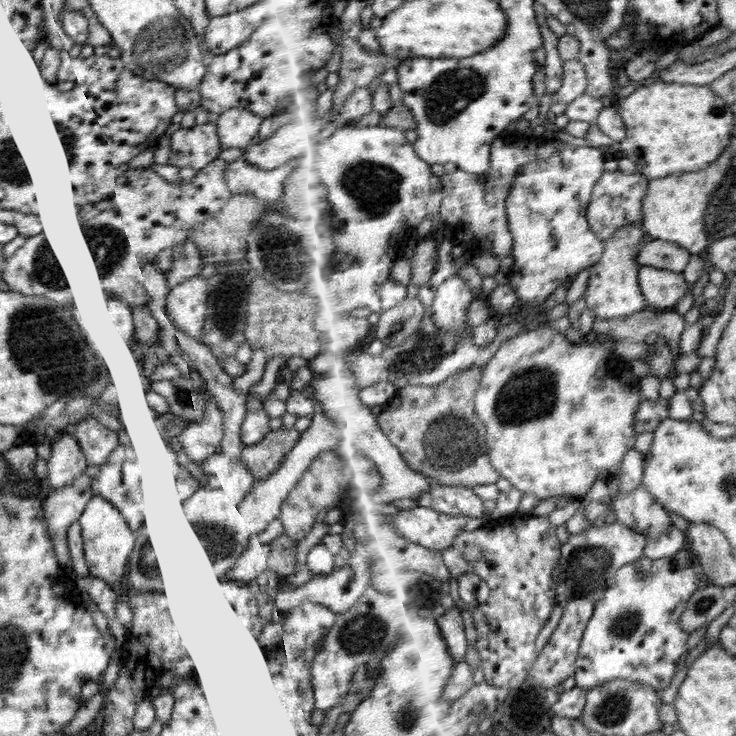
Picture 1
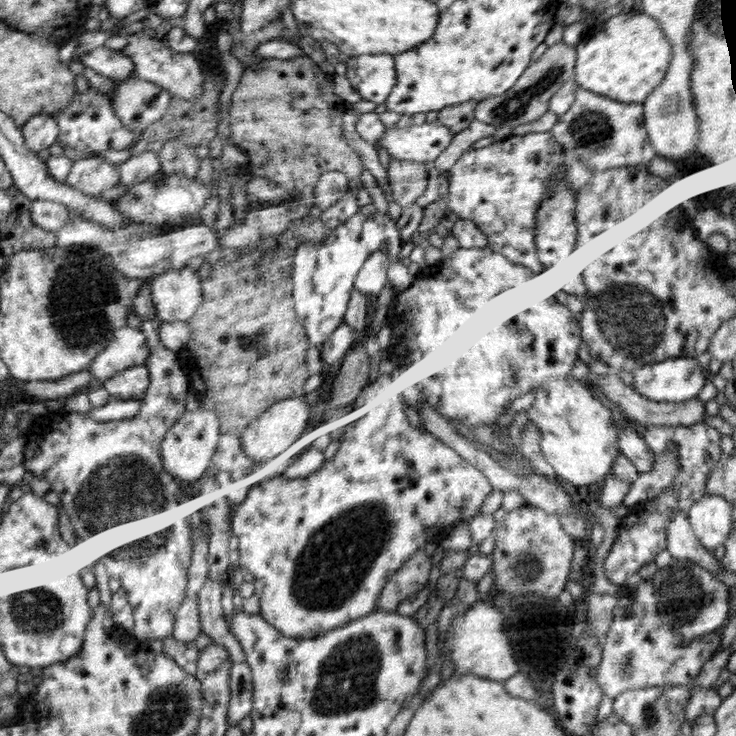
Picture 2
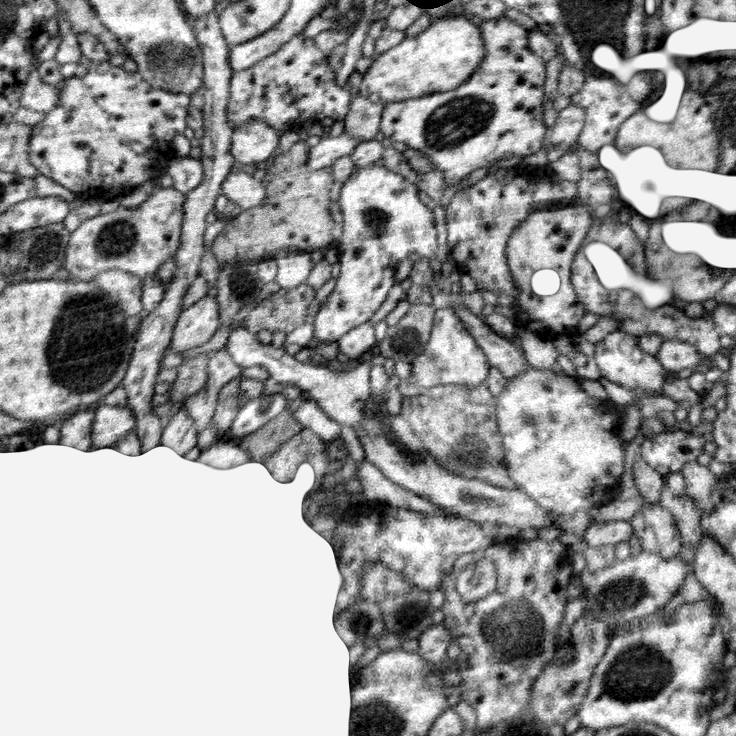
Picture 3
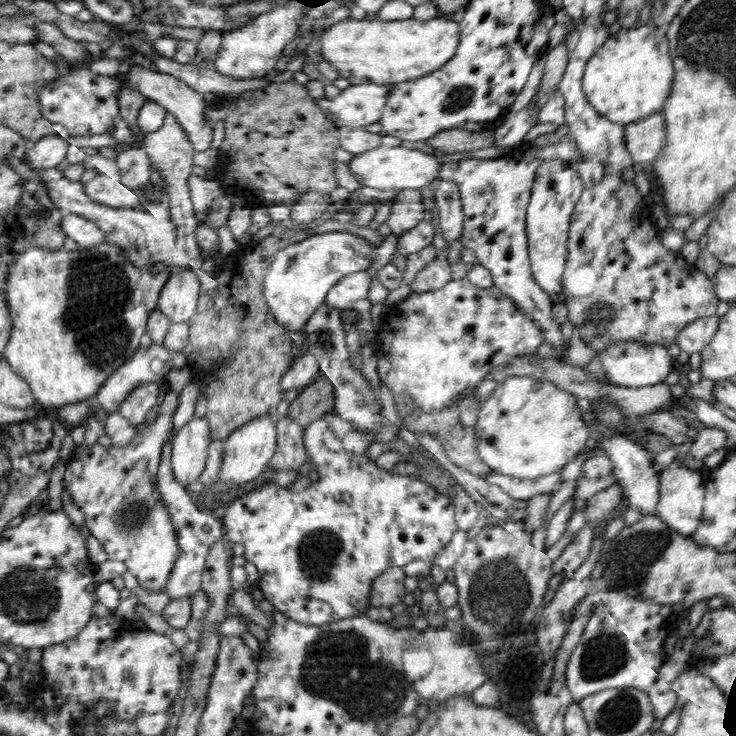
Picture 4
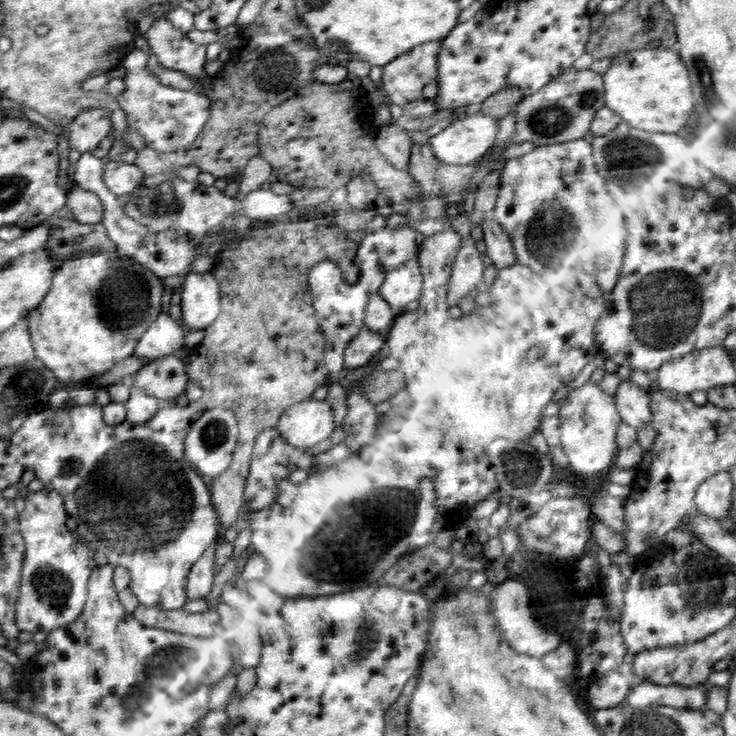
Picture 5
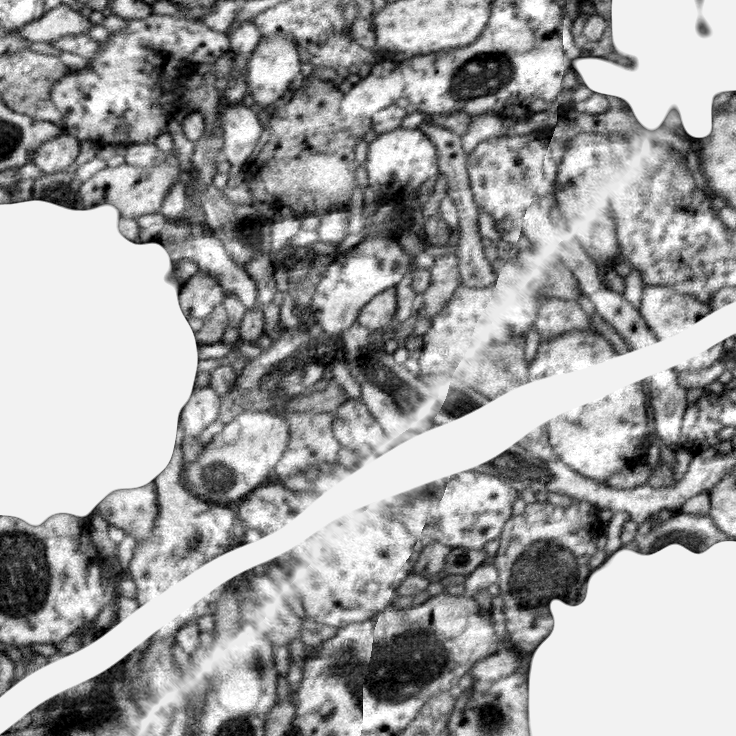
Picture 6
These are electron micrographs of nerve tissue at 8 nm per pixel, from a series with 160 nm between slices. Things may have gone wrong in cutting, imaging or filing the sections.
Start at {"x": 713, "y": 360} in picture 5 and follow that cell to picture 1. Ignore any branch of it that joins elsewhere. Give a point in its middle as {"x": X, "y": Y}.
{"x": 613, "y": 290}

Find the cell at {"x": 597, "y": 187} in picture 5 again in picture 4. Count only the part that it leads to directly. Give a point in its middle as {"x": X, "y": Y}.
{"x": 496, "y": 192}

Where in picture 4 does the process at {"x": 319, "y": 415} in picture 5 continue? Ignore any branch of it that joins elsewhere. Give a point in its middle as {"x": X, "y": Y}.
{"x": 246, "y": 454}

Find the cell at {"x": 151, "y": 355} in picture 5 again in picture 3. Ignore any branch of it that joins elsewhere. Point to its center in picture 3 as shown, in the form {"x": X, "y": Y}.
{"x": 75, "y": 440}

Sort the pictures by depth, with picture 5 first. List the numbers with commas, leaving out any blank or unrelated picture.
5, 2, 4, 6, 3, 1

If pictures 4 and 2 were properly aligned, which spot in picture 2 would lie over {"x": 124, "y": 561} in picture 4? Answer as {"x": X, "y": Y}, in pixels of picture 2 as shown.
{"x": 122, "y": 566}

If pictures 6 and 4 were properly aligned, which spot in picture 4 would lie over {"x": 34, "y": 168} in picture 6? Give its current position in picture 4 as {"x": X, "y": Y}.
{"x": 16, "y": 176}

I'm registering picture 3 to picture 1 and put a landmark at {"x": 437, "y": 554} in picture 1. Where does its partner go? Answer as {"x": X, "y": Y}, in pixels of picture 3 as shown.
{"x": 430, "y": 577}

